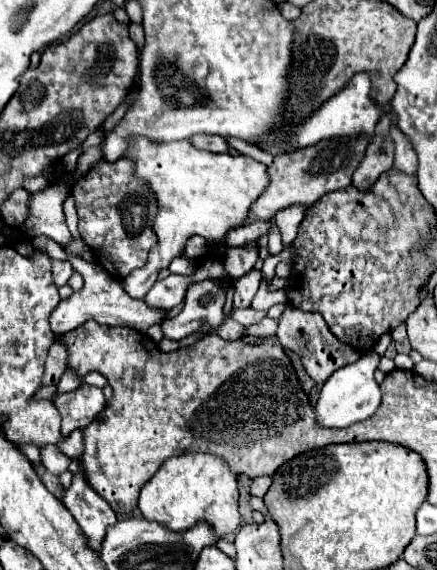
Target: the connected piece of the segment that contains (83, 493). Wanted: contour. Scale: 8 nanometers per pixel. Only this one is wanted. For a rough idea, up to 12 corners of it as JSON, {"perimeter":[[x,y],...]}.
{"perimeter":[[82,472],[62,492],[86,546],[98,552],[118,522],[110,504],[88,486]]}

